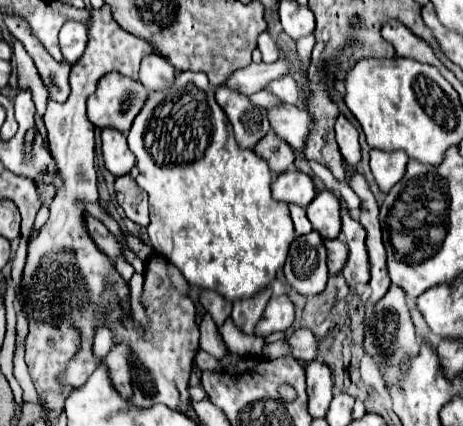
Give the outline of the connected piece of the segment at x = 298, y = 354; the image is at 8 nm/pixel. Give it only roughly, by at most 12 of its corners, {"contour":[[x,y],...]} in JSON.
{"contour":[[302,327],[288,337],[292,355],[308,363],[318,353],[316,337]]}

